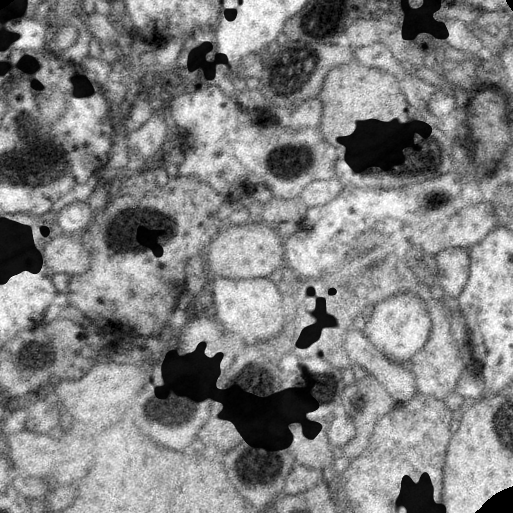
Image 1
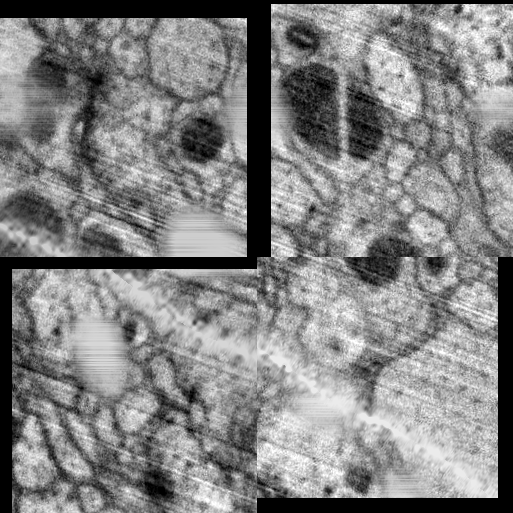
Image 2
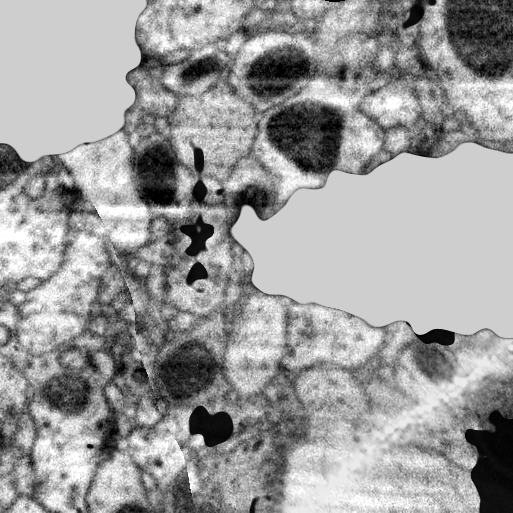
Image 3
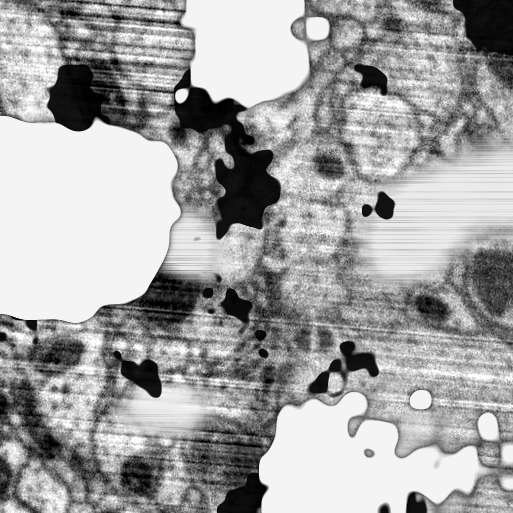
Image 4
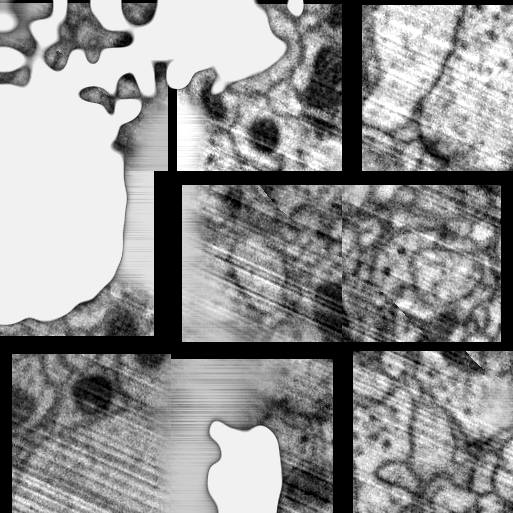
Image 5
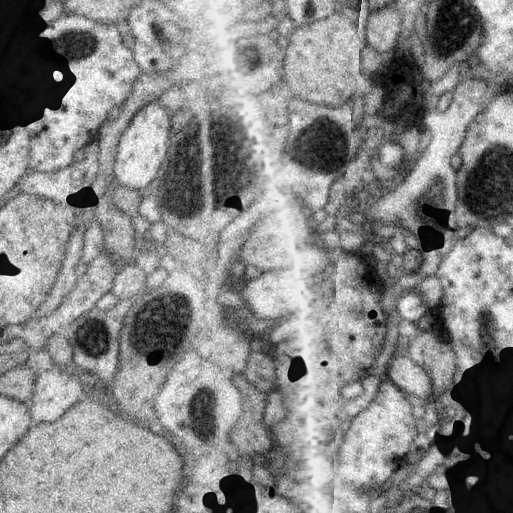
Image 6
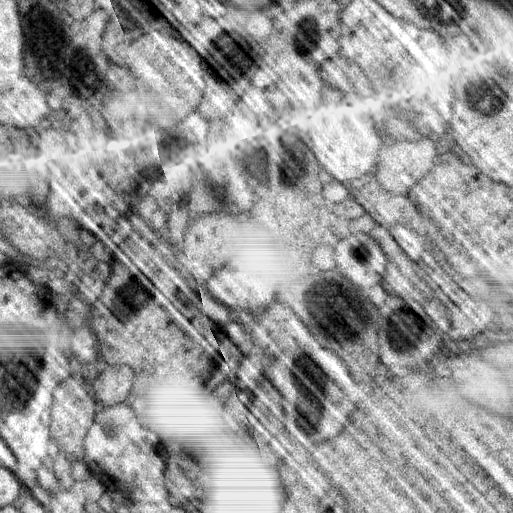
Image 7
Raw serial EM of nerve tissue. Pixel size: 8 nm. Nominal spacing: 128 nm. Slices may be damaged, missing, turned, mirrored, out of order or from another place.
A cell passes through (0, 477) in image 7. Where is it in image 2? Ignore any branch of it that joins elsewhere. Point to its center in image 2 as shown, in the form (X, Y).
(28, 462)

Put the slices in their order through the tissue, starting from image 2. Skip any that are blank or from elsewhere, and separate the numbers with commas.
2, 6, 7, 1, 5, 4, 3

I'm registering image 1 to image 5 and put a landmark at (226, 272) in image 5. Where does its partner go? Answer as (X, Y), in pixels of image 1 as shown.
(254, 286)

